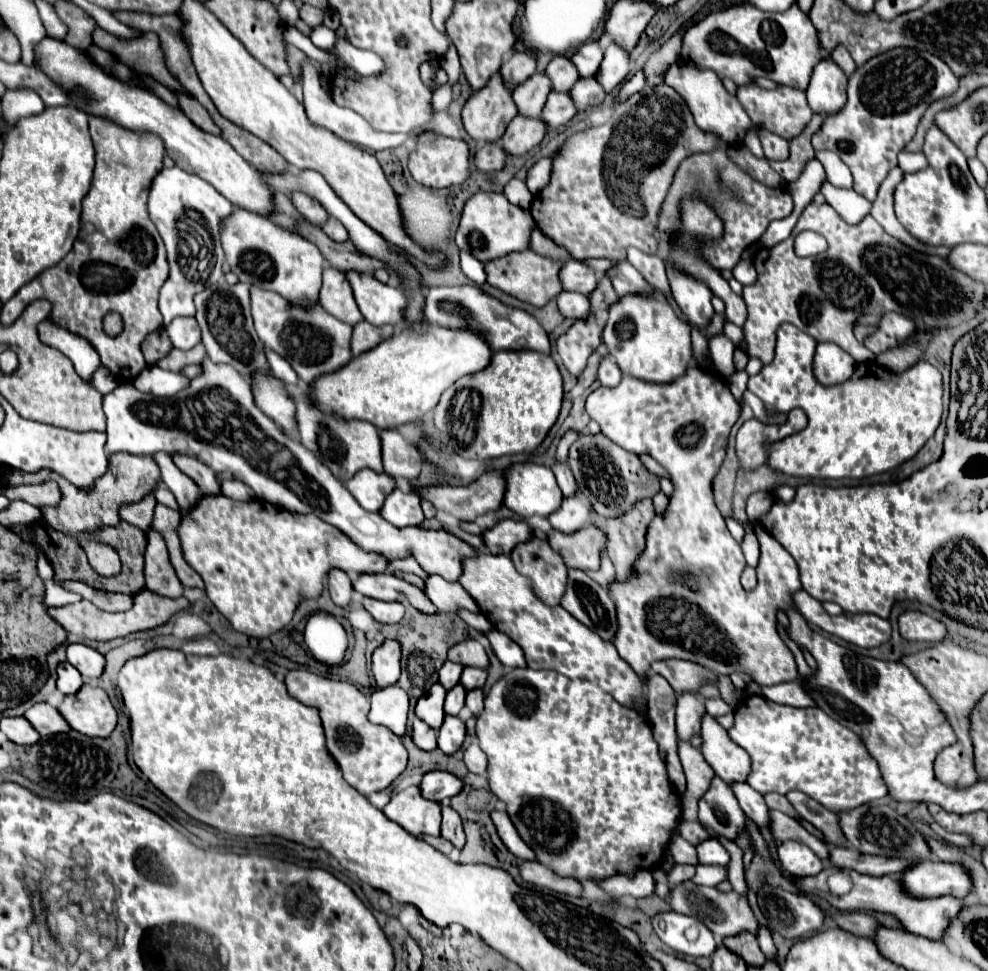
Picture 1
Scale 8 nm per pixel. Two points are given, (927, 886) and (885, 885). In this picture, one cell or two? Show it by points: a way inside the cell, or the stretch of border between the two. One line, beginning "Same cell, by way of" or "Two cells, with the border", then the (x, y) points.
Two cells, with the border (900, 878), (904, 888), (912, 896), (916, 896), (916, 898), (953, 896), (954, 898), (966, 900)

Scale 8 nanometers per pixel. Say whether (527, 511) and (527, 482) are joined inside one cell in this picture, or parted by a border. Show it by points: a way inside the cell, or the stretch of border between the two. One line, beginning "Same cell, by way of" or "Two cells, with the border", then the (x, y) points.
Same cell, by way of (529, 497)

